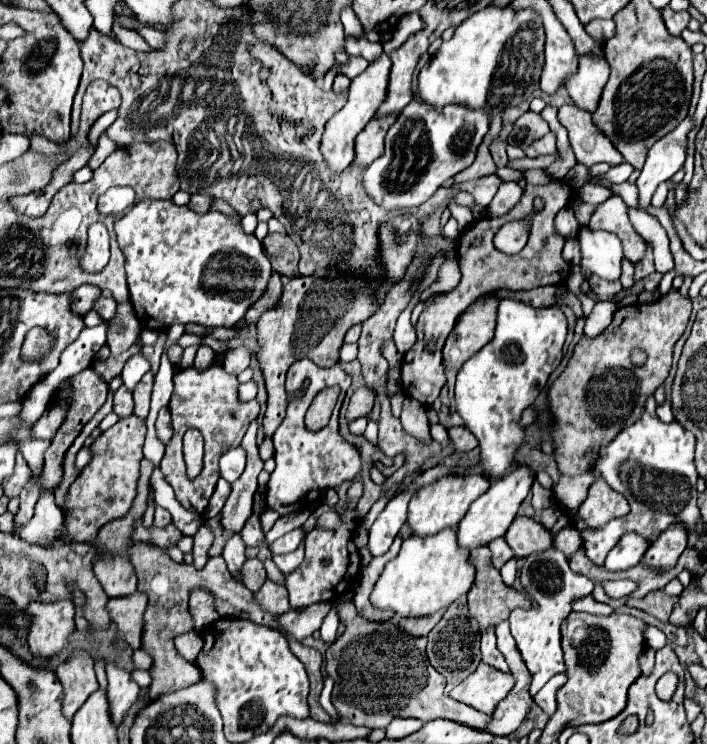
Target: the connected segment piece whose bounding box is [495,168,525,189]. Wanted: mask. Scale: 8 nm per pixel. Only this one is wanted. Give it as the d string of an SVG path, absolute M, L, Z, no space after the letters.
M497 168L495 174L497 174L499 178L503 178L503 180L515 180L523 189L525 188L525 180L521 178L521 174L519 174L517 170L511 170L511 168Z

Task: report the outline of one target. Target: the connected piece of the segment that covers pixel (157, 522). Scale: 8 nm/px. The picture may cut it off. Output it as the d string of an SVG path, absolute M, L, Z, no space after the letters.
M156 505L153 525L158 528L164 528L171 523L171 514L164 508L161 508L160 506Z

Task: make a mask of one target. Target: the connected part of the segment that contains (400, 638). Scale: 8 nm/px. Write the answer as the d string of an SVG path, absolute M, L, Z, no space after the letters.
M351 602L339 606L339 618L345 624L345 632L325 654L325 670L335 680L331 700L339 718L367 728L387 728L393 718L419 718L423 722L445 718L467 724L469 728L483 728L483 724L489 722L489 716L483 712L443 692L445 678L429 664L425 654L427 638L415 638L401 632L397 620L365 620L355 612Z

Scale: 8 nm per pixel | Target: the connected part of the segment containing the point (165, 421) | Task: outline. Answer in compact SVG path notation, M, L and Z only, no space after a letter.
M161 408L159 410L159 418L157 418L157 438L163 442L163 444L169 444L169 438L173 434L173 428L171 428L171 420L169 420L169 410L167 408Z

